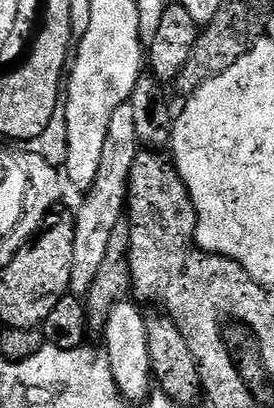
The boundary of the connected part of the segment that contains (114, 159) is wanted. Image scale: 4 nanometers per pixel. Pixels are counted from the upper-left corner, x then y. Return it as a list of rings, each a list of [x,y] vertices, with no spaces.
[[[132,104],[118,107],[114,111],[113,118],[110,119],[110,132],[106,135],[106,147],[102,150],[102,164],[98,167],[98,179],[94,183],[92,190],[87,192],[84,206],[74,214],[76,222],[76,234],[74,235],[74,267],[70,275],[72,284],[71,292],[76,295],[87,294],[88,289],[94,283],[98,275],[98,267],[102,267],[102,259],[106,256],[106,247],[110,244],[110,235],[114,235],[114,227],[122,223],[122,218],[126,213],[128,203],[128,184],[132,168],[136,162],[136,156],[142,152],[142,146],[138,139],[137,122],[134,119],[134,107]]]

